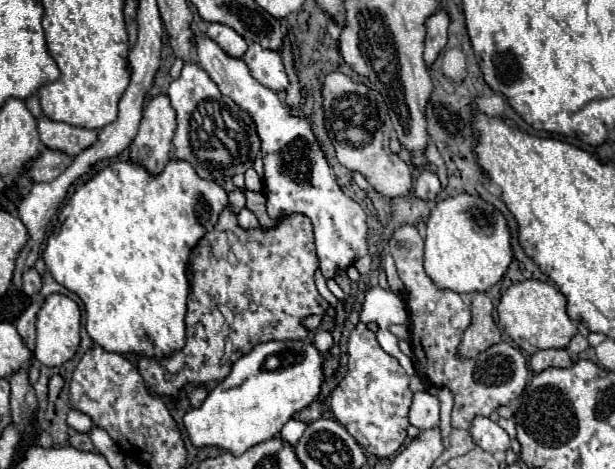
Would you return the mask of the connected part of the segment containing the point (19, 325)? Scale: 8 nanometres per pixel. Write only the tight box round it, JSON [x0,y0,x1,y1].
[16,302,42,352]

